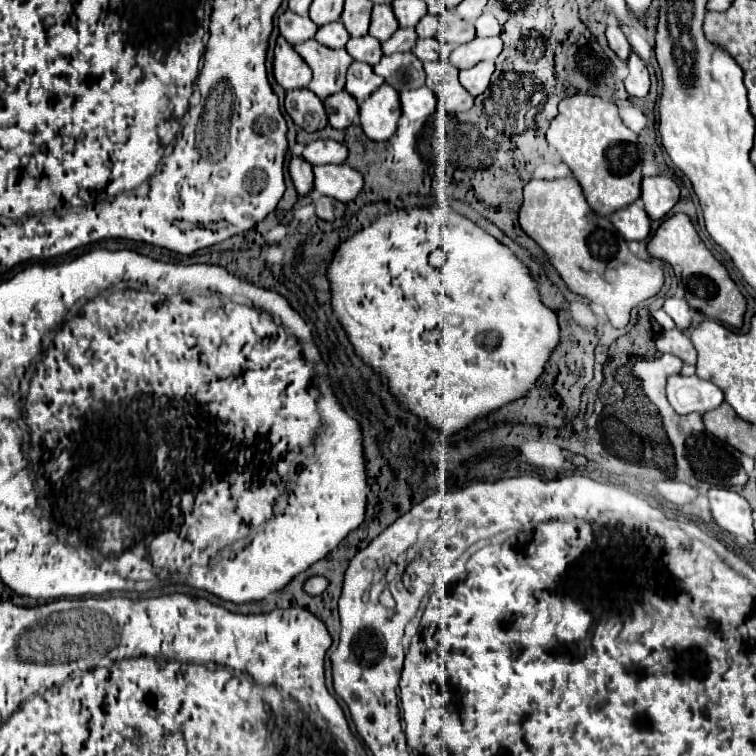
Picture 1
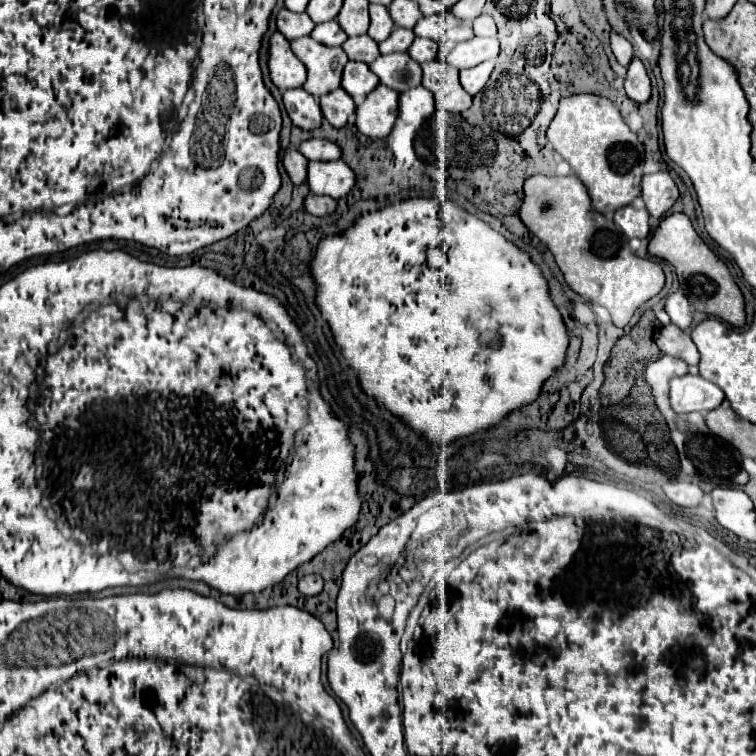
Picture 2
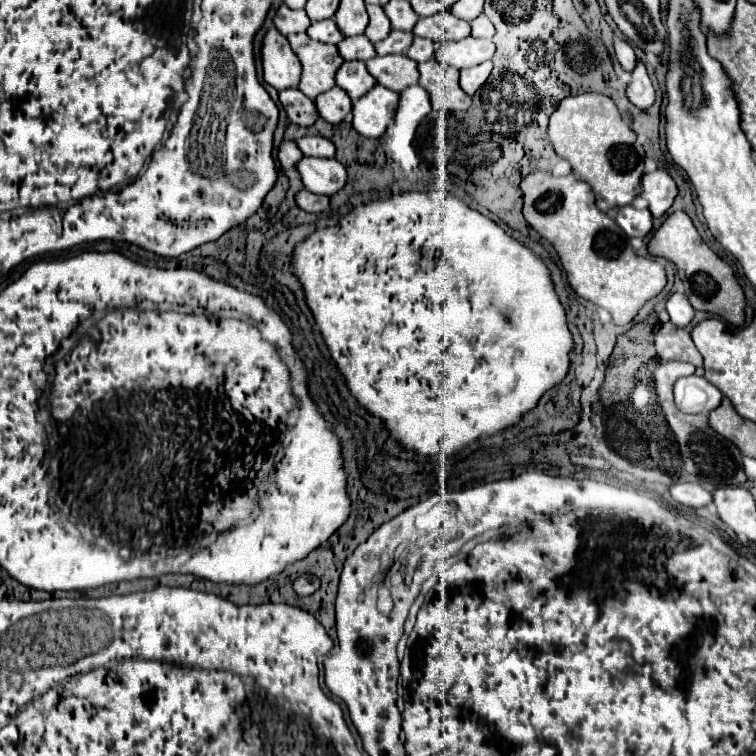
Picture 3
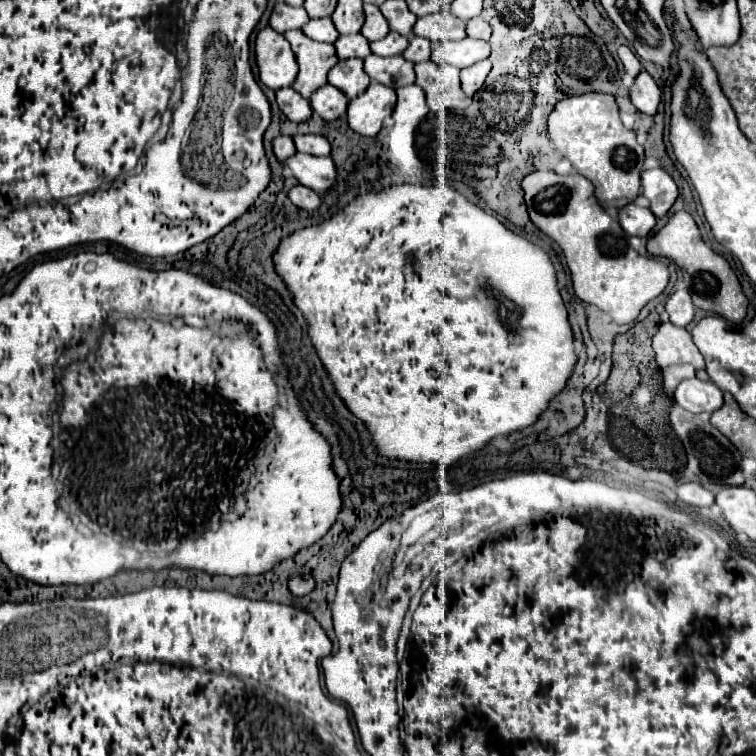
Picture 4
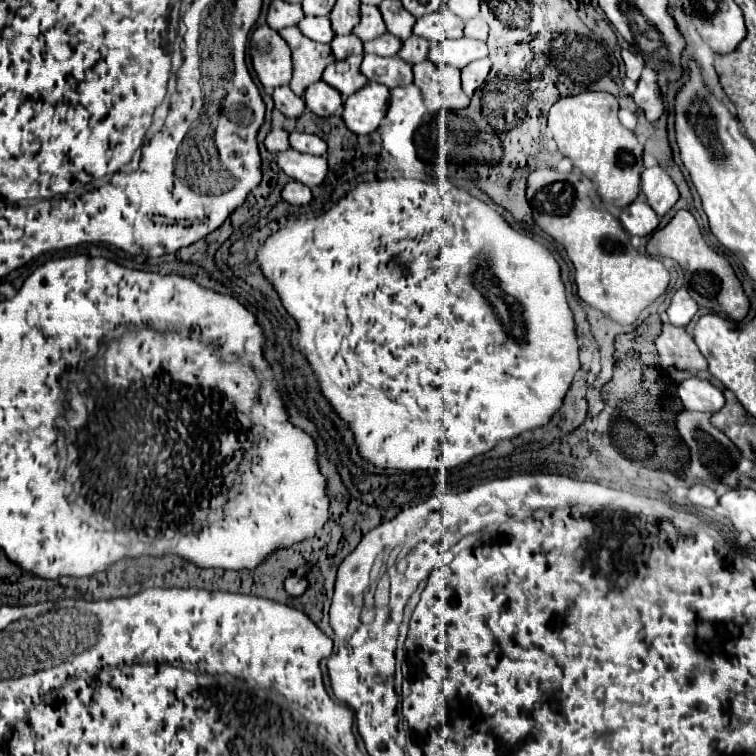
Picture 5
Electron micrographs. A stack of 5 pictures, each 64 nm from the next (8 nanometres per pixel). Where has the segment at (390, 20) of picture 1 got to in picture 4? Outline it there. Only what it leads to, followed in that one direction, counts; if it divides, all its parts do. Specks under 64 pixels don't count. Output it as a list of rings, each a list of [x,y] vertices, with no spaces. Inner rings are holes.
[[[364,4],[364,14],[366,14],[366,20],[364,20],[364,26],[360,28],[360,34],[362,34],[368,42],[380,40],[380,38],[384,38],[384,36],[390,32],[388,22],[384,20],[382,12],[378,10],[378,6],[374,6],[374,4]]]

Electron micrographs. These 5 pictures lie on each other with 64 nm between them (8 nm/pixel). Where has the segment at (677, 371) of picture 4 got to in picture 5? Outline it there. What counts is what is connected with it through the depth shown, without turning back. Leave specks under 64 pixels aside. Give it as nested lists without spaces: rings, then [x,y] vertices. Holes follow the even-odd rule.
[[[664,324],[662,334],[656,338],[656,350],[664,368],[678,368],[678,372],[672,374],[672,380],[676,382],[682,382],[690,376],[688,372],[680,370],[708,370],[706,358],[698,352],[696,342],[686,332],[686,328]]]

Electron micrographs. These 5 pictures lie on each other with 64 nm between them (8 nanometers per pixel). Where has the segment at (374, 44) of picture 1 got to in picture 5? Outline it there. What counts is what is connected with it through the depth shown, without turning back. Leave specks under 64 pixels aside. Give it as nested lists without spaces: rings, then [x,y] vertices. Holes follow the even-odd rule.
[[[354,34],[334,36],[334,40],[330,42],[330,48],[332,48],[332,54],[336,56],[336,60],[344,60],[344,58],[348,58],[352,54],[364,54],[362,42]]]

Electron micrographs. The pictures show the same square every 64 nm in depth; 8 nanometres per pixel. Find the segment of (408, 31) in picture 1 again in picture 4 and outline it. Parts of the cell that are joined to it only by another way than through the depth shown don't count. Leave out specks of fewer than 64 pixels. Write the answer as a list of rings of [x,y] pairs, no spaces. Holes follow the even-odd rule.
[[[388,32],[382,40],[370,42],[372,52],[378,54],[378,56],[396,56],[396,54],[402,54],[406,46],[408,46],[408,38],[396,36],[396,32]]]

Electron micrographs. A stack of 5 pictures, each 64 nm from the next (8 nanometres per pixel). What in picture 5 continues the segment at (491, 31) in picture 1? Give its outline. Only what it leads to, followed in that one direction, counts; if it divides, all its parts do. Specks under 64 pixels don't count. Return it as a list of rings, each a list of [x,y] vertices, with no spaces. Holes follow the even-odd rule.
[[[472,18],[472,20],[466,22],[464,36],[466,38],[476,38],[476,40],[486,40],[486,36],[488,36],[488,24],[482,18]]]

